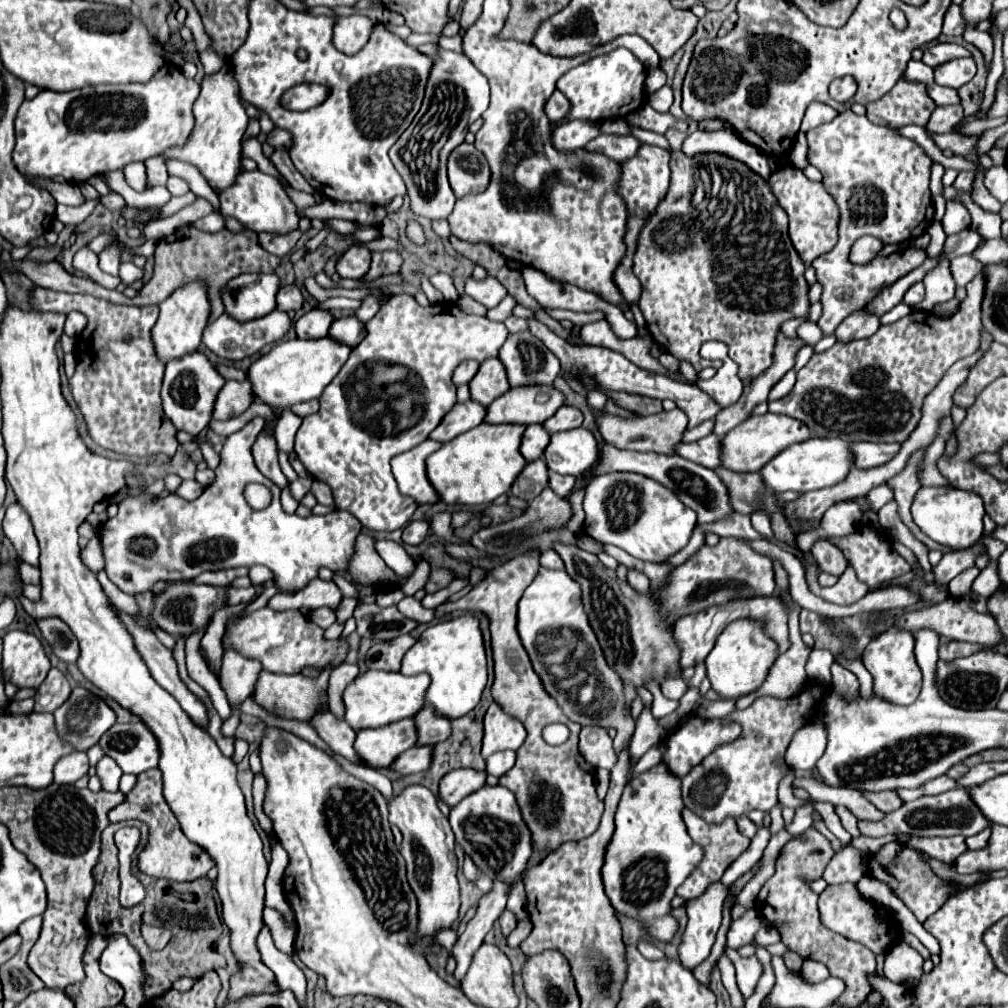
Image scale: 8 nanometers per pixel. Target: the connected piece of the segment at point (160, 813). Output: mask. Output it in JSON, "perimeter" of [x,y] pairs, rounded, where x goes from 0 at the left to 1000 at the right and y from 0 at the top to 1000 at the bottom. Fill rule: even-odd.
{"perimeter":[[[154,762],[154,764],[146,764],[146,766],[138,768],[134,782],[128,786],[128,792],[124,792],[122,798],[114,800],[108,806],[110,815],[122,815],[122,813],[130,813],[130,812],[138,812],[148,819],[148,837],[138,847],[138,855],[136,855],[140,865],[154,869],[154,871],[188,875],[188,873],[205,869],[205,865],[213,859],[213,853],[207,849],[207,845],[201,843],[199,839],[191,837],[189,833],[186,833],[186,829],[180,825],[176,812],[172,810],[170,802],[166,800],[166,796],[162,792],[160,764]]]}

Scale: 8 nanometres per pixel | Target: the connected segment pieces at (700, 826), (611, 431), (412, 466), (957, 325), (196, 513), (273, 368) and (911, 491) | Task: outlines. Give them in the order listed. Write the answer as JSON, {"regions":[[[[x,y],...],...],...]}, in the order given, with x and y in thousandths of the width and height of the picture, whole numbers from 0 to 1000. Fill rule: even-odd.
{"regions":[[[[682,802],[676,806],[676,812],[682,819],[684,829],[699,841],[699,855],[695,857],[695,861],[689,863],[688,869],[672,881],[672,889],[680,893],[688,893],[693,891],[703,881],[703,877],[711,875],[717,869],[717,865],[727,857],[727,853],[731,853],[739,845],[739,841],[743,839],[743,831],[731,823],[729,813],[719,813],[717,817],[697,817],[697,813],[693,813],[693,810],[689,810],[688,806],[682,806]]],[[[672,405],[666,409],[654,409],[648,413],[640,413],[640,415],[614,415],[614,413],[604,413],[602,409],[594,409],[590,413],[590,419],[594,423],[596,433],[600,435],[600,438],[606,438],[614,444],[622,444],[622,446],[642,446],[642,448],[654,448],[654,450],[670,450],[668,442],[672,442],[678,435],[678,429],[682,425],[682,413],[678,413],[678,409],[674,409]]],[[[422,437],[420,440],[408,444],[406,448],[400,448],[388,456],[390,472],[396,480],[396,486],[400,490],[416,496],[416,500],[430,500],[436,496],[436,490],[428,482],[424,474],[424,460],[422,456],[426,450],[436,446],[438,440],[434,437]]],[[[973,268],[959,282],[959,296],[949,312],[932,315],[926,310],[906,308],[902,313],[874,323],[864,335],[844,341],[830,339],[824,347],[807,351],[791,369],[787,387],[775,397],[763,397],[763,409],[795,417],[809,433],[844,435],[844,438],[898,438],[914,415],[918,393],[947,357],[961,353],[971,343],[975,294],[977,272]]],[[[253,413],[239,427],[225,433],[217,450],[219,458],[213,464],[213,478],[195,496],[186,498],[176,490],[166,490],[156,498],[150,498],[148,492],[136,492],[118,500],[118,510],[98,524],[104,567],[114,581],[134,591],[150,585],[156,577],[191,575],[205,565],[261,560],[271,565],[279,587],[291,587],[303,583],[318,562],[328,565],[346,563],[352,534],[358,526],[356,516],[340,506],[305,514],[285,510],[277,498],[279,484],[261,472],[249,456],[249,437],[253,437],[257,425],[261,425],[261,415]],[[247,478],[263,480],[269,486],[271,498],[267,504],[251,506],[245,500],[241,486]]],[[[326,333],[314,337],[285,337],[269,345],[267,351],[253,357],[247,365],[247,377],[253,391],[269,405],[289,405],[295,399],[305,399],[316,395],[322,383],[336,371],[340,361],[348,351],[348,343],[334,339]]],[[[910,446],[904,450],[904,454],[900,456],[900,462],[896,468],[892,468],[890,472],[886,472],[880,480],[882,484],[886,486],[886,492],[892,500],[892,510],[896,514],[896,518],[902,522],[902,526],[908,530],[910,536],[914,536],[916,540],[920,540],[920,544],[934,544],[938,548],[938,542],[926,538],[922,532],[918,532],[910,520],[906,518],[904,514],[904,500],[906,500],[906,494],[910,490],[910,486],[914,484],[914,478],[912,478],[912,458],[918,454],[918,446]]]]}

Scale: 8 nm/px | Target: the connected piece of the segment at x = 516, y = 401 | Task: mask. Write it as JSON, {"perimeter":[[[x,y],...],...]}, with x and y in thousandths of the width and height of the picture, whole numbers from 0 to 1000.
{"perimeter":[[[519,383],[519,385],[507,385],[499,393],[495,393],[487,403],[483,403],[481,419],[497,421],[537,421],[547,411],[559,403],[561,393],[549,385],[549,383]]]}

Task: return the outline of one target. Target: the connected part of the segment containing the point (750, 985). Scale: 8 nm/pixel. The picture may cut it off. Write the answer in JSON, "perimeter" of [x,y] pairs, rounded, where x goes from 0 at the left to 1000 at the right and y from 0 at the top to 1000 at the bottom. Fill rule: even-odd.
{"perimeter":[[[721,940],[720,946],[728,956],[731,977],[735,986],[737,986],[737,990],[743,990],[747,986],[747,982],[749,982],[755,966],[757,966],[755,954],[751,952],[751,948],[735,950],[732,942],[726,940]]]}

